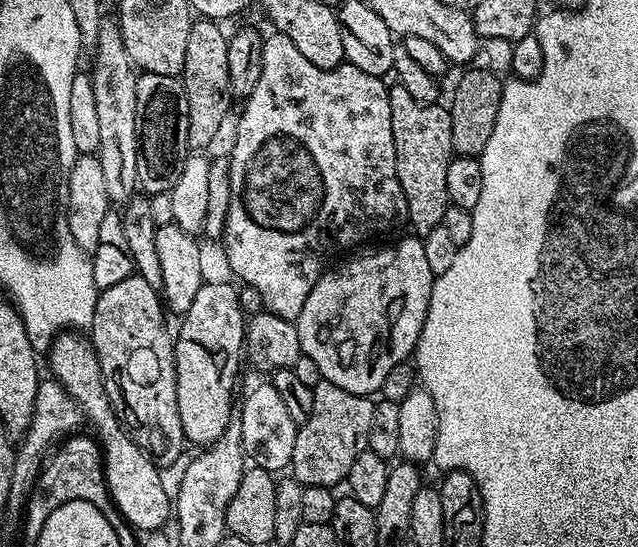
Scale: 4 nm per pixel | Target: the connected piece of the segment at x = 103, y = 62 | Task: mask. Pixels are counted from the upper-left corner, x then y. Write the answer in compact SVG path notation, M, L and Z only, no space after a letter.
M103 20L100 24L98 44L92 51L94 67L88 70L92 80L92 93L96 96L96 112L100 127L100 144L96 157L100 160L100 168L104 171L104 185L108 188L111 203L125 204L135 197L139 189L136 160L138 159L138 133L136 132L136 84L139 71L128 56L128 48L124 48L122 33L117 21Z

